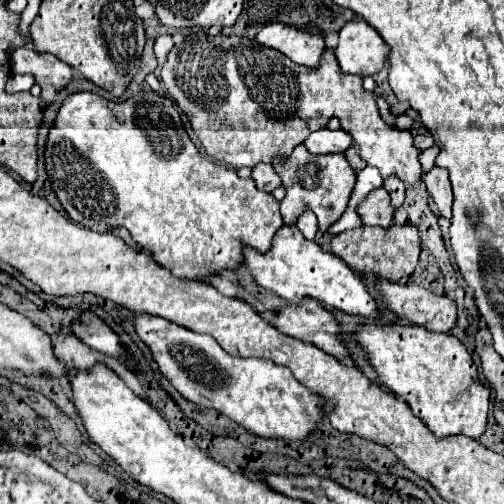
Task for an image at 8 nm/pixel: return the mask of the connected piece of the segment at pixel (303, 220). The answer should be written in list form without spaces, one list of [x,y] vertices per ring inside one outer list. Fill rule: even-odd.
[[[304,211],[304,215],[298,219],[296,227],[302,231],[302,235],[306,239],[314,239],[316,231],[318,231],[318,223],[316,223],[316,215],[312,211]]]

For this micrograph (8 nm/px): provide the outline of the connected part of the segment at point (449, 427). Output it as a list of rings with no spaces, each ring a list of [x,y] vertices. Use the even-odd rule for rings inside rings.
[[[356,325],[352,339],[364,349],[370,365],[392,393],[402,397],[436,437],[466,435],[478,439],[486,427],[490,389],[480,383],[466,347],[450,333],[432,333],[418,325]]]

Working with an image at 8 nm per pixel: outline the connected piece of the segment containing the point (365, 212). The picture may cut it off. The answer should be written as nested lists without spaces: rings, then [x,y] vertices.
[[[384,187],[372,189],[368,197],[360,203],[358,213],[362,217],[364,225],[380,225],[380,227],[390,227],[394,209],[390,205],[390,195]]]

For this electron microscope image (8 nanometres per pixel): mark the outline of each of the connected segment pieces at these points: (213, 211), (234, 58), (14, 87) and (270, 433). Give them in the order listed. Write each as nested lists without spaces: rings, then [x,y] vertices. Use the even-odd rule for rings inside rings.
[[[76,91],[72,95],[68,95],[58,109],[54,125],[48,131],[46,147],[44,147],[44,161],[46,161],[46,173],[50,177],[52,189],[54,189],[58,201],[62,203],[62,207],[66,209],[68,217],[72,221],[76,221],[84,227],[98,227],[102,223],[112,225],[112,227],[116,227],[116,225],[126,227],[132,233],[132,239],[136,243],[140,243],[144,249],[148,249],[152,253],[152,257],[160,265],[168,267],[176,277],[190,277],[190,279],[200,279],[202,281],[204,277],[216,275],[222,269],[234,269],[242,263],[242,257],[240,257],[242,255],[242,243],[264,253],[264,251],[270,249],[270,241],[272,241],[274,233],[284,225],[284,219],[280,217],[280,201],[276,201],[270,193],[264,193],[262,189],[256,189],[256,181],[252,181],[252,177],[242,179],[242,177],[238,177],[238,173],[234,169],[212,163],[210,159],[204,159],[198,153],[192,139],[188,137],[188,133],[182,125],[182,119],[180,119],[180,111],[176,109],[174,101],[170,101],[170,99],[166,99],[166,97],[162,97],[154,91],[144,91],[142,101],[136,101],[132,97],[128,97],[124,101],[110,101],[110,99],[104,99],[104,97],[94,95],[94,93],[86,93],[86,91]]]
[[[198,31],[194,35],[188,35],[180,47],[174,47],[168,53],[168,61],[162,67],[162,83],[170,97],[176,101],[176,105],[188,115],[192,129],[196,137],[202,141],[206,153],[214,157],[216,161],[222,161],[232,167],[254,167],[260,161],[270,163],[274,155],[288,155],[298,143],[302,143],[310,131],[326,127],[330,117],[338,117],[344,131],[350,131],[354,137],[354,143],[358,143],[360,157],[366,161],[366,165],[372,165],[380,171],[380,175],[386,179],[390,175],[396,175],[404,185],[420,185],[424,171],[418,161],[420,149],[416,149],[412,133],[406,129],[396,129],[388,123],[384,123],[378,110],[375,95],[362,89],[362,77],[348,75],[340,69],[334,49],[324,49],[318,69],[306,69],[302,65],[292,63],[286,55],[282,55],[276,49],[264,47],[252,39],[242,39],[236,35],[208,35],[204,31]],[[204,125],[228,125],[234,129],[206,129]]]
[[[14,73],[8,81],[6,81],[6,91],[8,93],[16,93],[16,91],[29,91],[35,79],[32,75]]]
[[[134,315],[134,323],[136,333],[150,347],[160,371],[188,401],[218,409],[260,437],[296,441],[316,429],[324,401],[300,385],[288,367],[280,367],[268,359],[236,359],[212,337],[194,333],[156,315]]]

